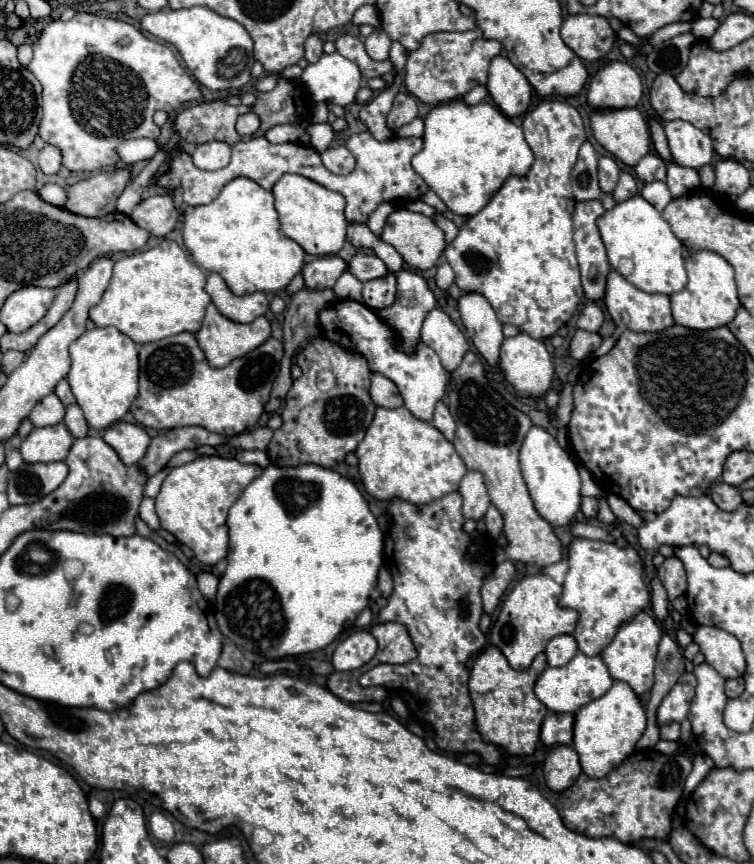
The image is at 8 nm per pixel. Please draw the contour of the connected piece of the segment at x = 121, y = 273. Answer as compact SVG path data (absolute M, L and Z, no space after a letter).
M160 241L156 247L126 255L116 261L114 273L102 301L90 309L90 319L96 327L116 327L136 345L160 341L164 337L188 331L196 333L210 295L204 291L206 275L190 261L186 251L176 241Z

